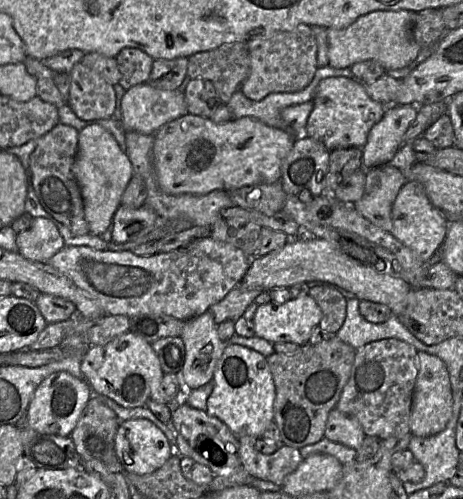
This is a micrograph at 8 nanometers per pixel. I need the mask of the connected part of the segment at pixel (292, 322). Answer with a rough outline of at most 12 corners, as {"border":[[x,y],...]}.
{"border":[[309,295],[259,305],[255,335],[308,344],[321,309]]}

